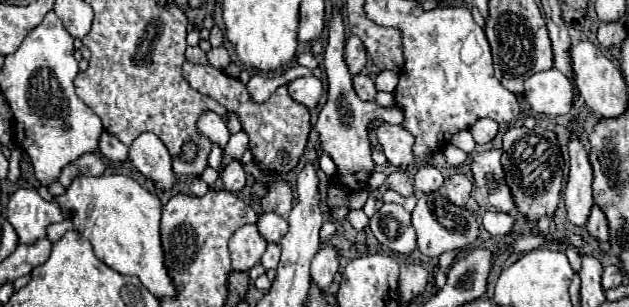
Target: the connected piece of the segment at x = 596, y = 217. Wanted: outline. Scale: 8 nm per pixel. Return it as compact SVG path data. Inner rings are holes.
M597 206L591 208L591 214L589 214L589 220L587 220L585 228L597 242L607 242L609 240L607 220L605 220L605 214L601 212L601 208L597 208Z

